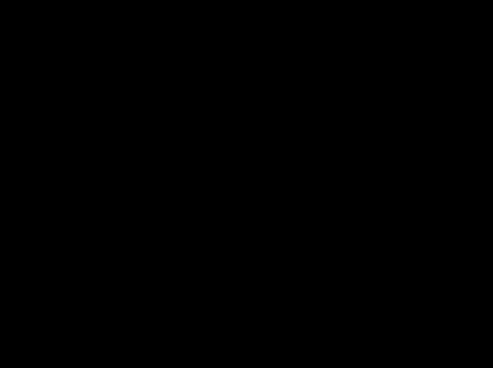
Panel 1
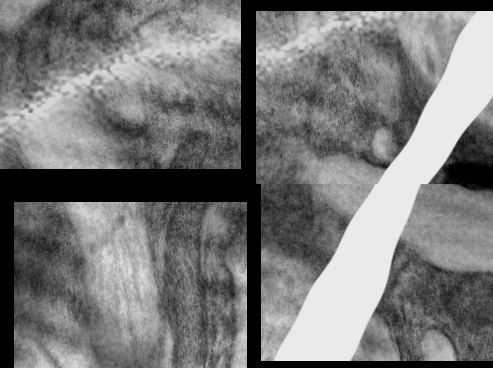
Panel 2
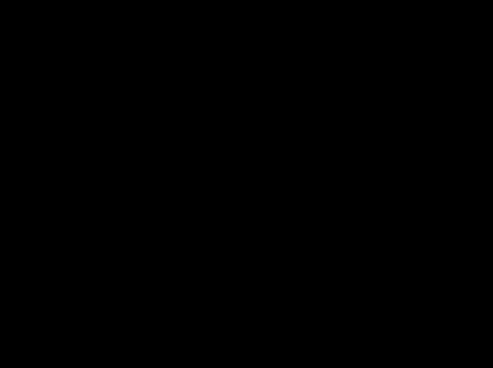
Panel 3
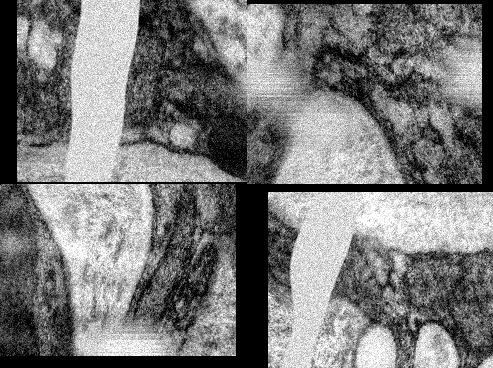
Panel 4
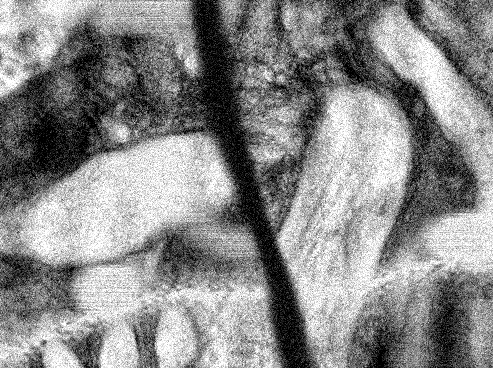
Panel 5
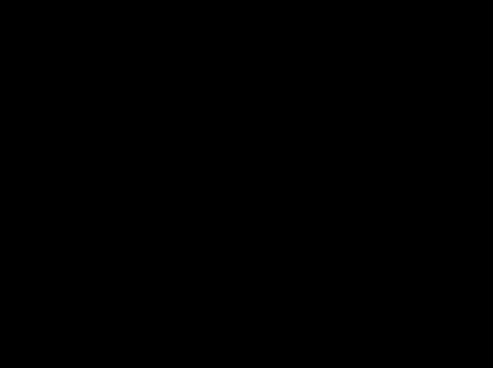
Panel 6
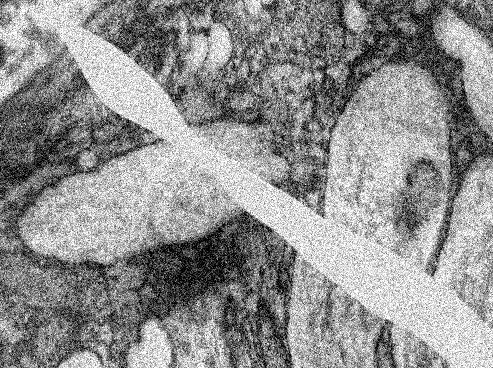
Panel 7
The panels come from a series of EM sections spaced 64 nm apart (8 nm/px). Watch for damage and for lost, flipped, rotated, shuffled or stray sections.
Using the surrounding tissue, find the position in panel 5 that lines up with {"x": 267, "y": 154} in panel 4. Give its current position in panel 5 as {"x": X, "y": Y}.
{"x": 424, "y": 162}

